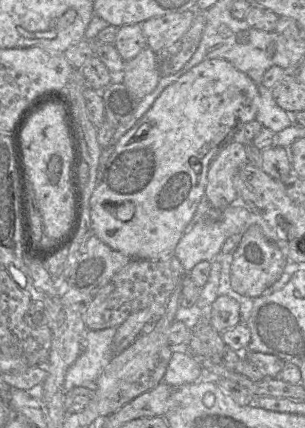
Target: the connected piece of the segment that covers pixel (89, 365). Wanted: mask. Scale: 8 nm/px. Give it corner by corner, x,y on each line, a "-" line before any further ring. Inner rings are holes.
117,327
86,331
83,350
66,373
65,392
80,387
83,382
97,381
113,358
112,343
116,331

